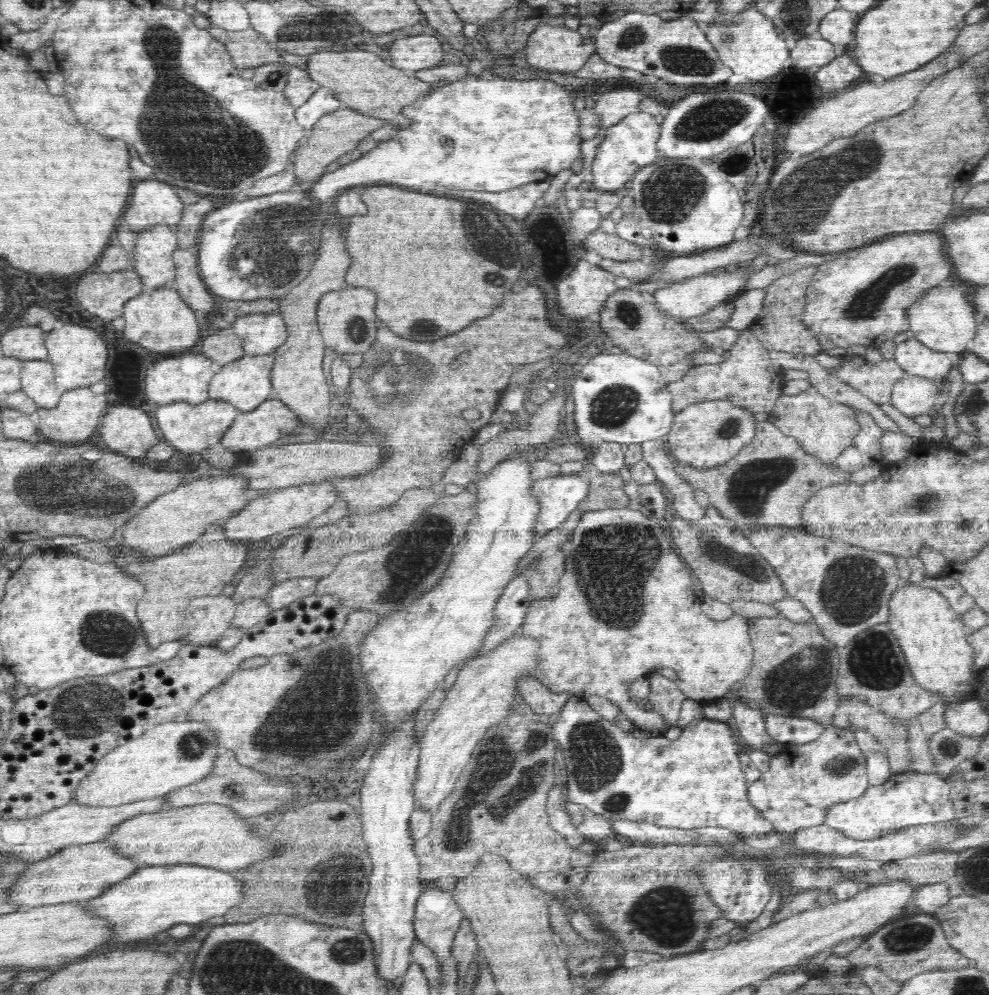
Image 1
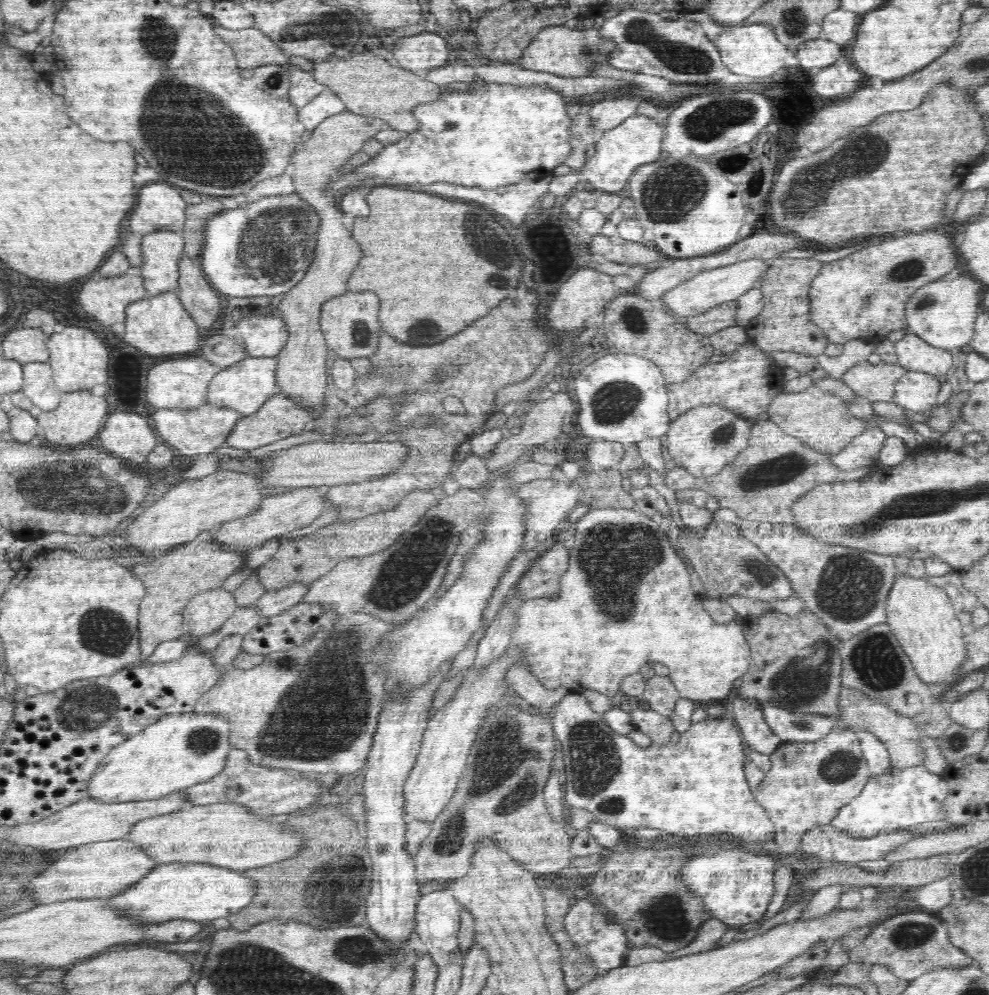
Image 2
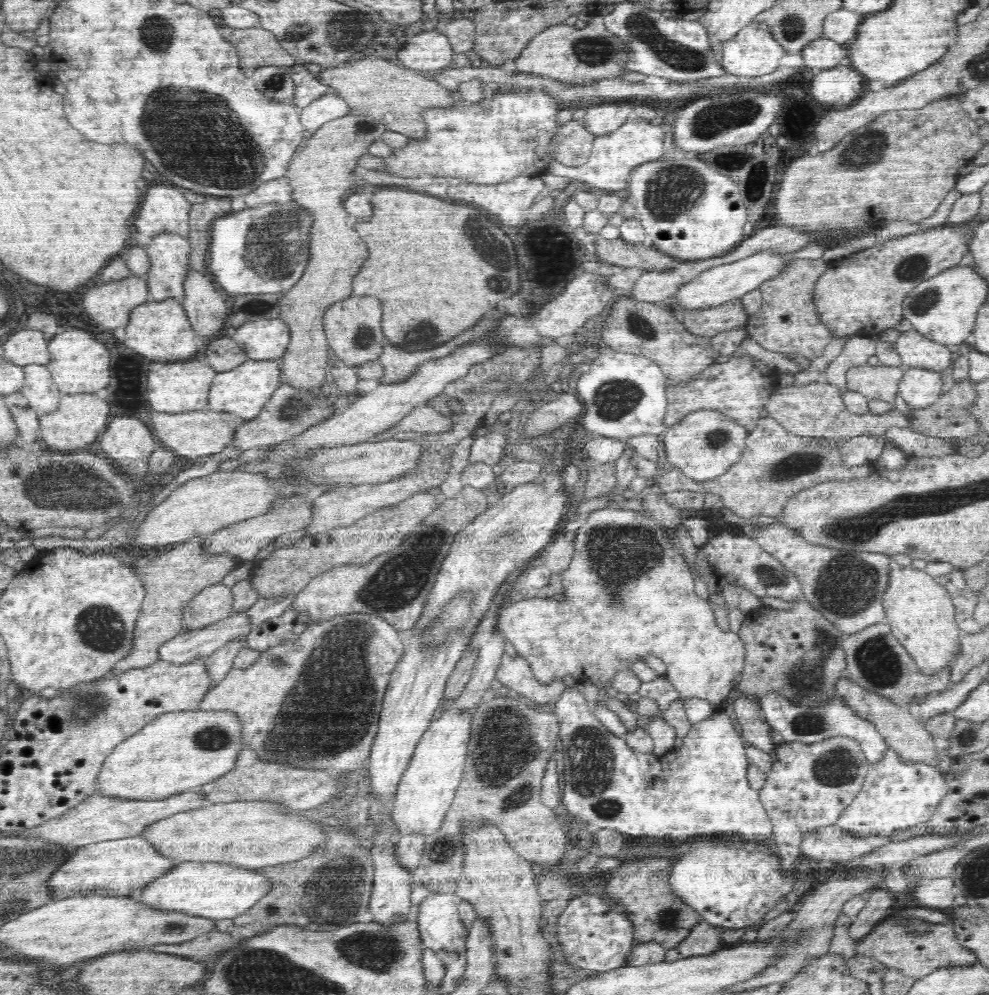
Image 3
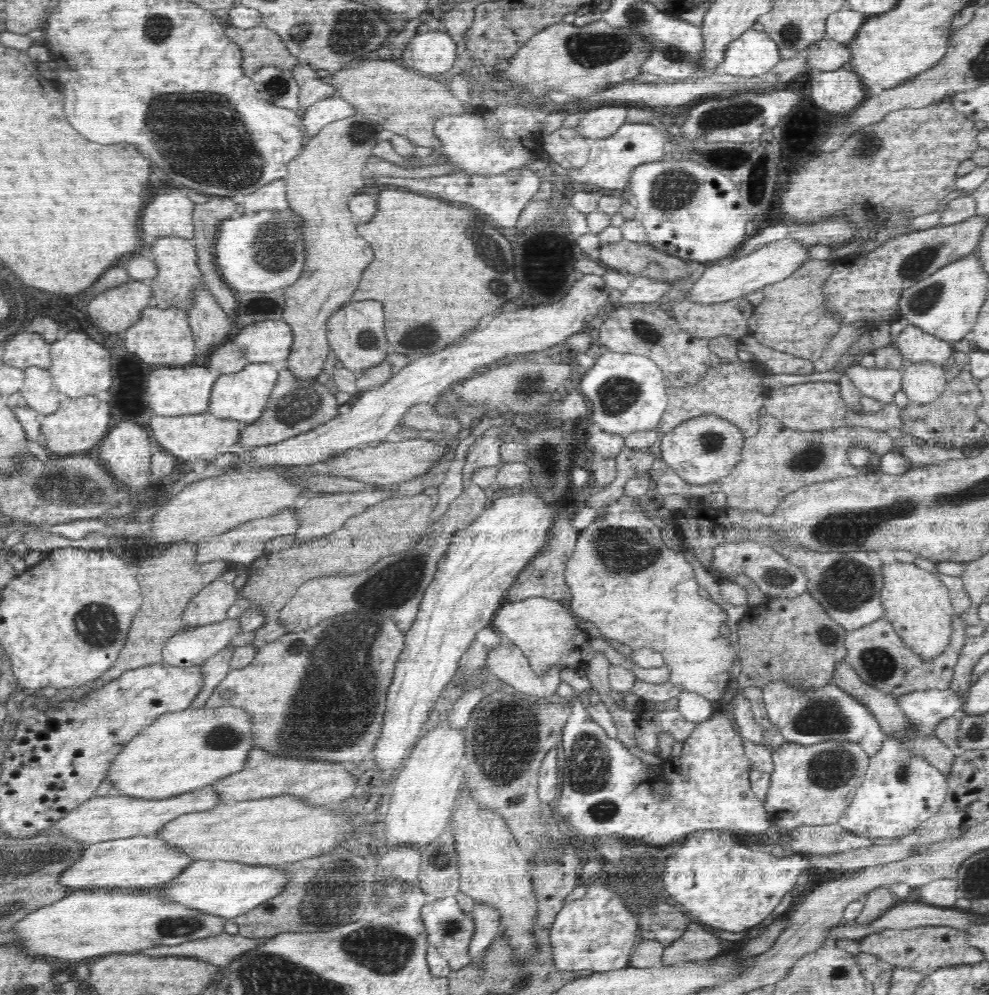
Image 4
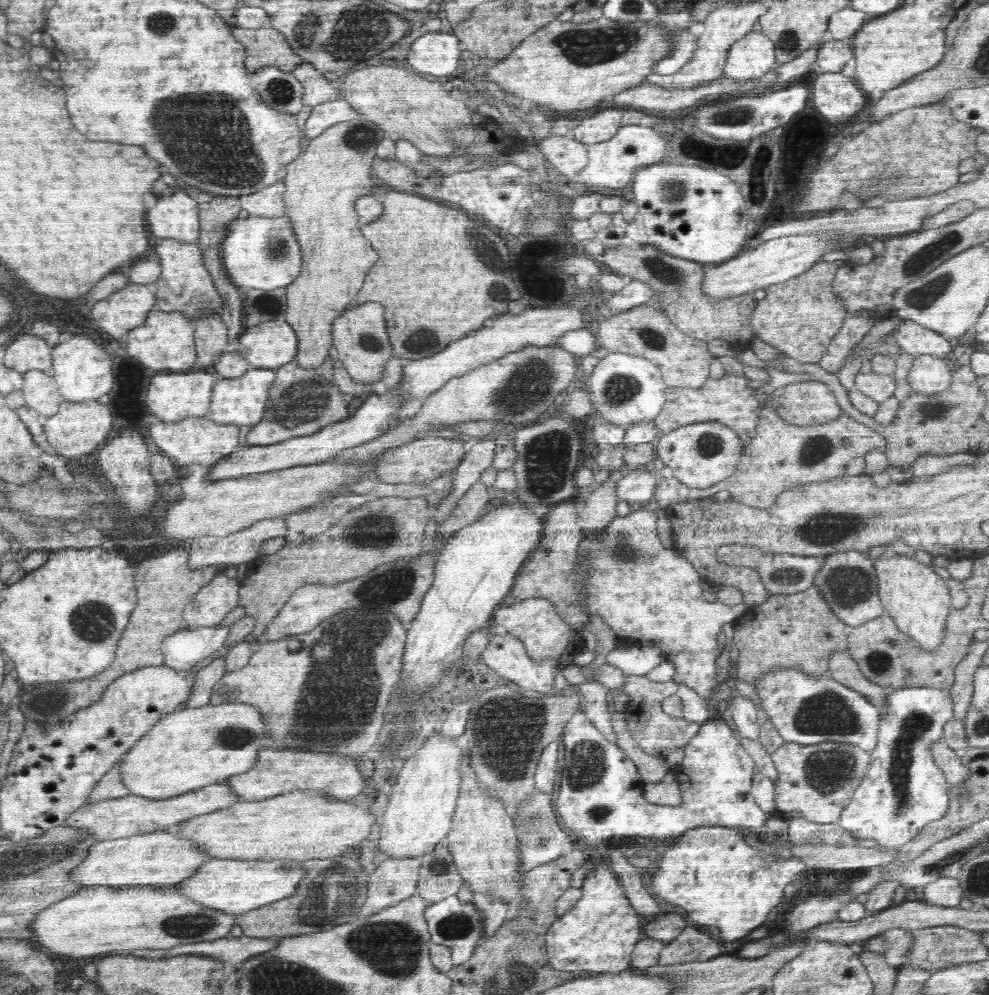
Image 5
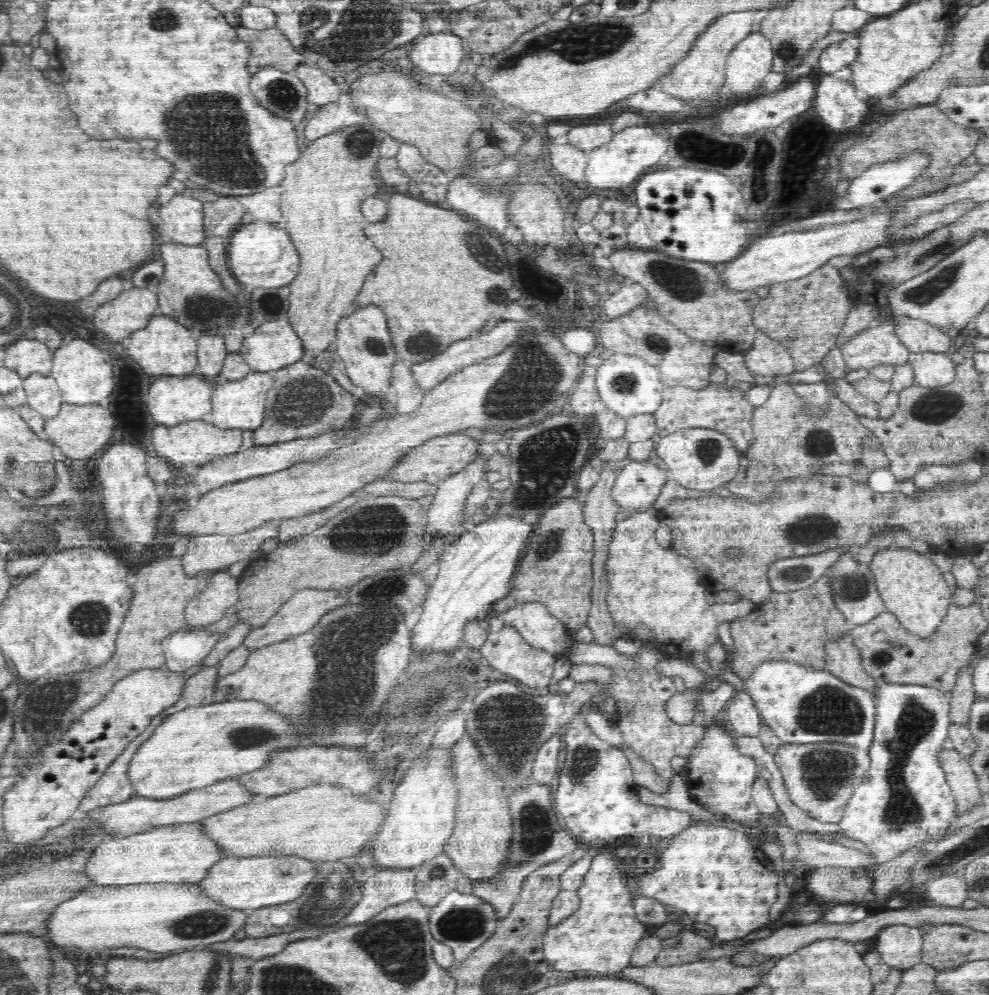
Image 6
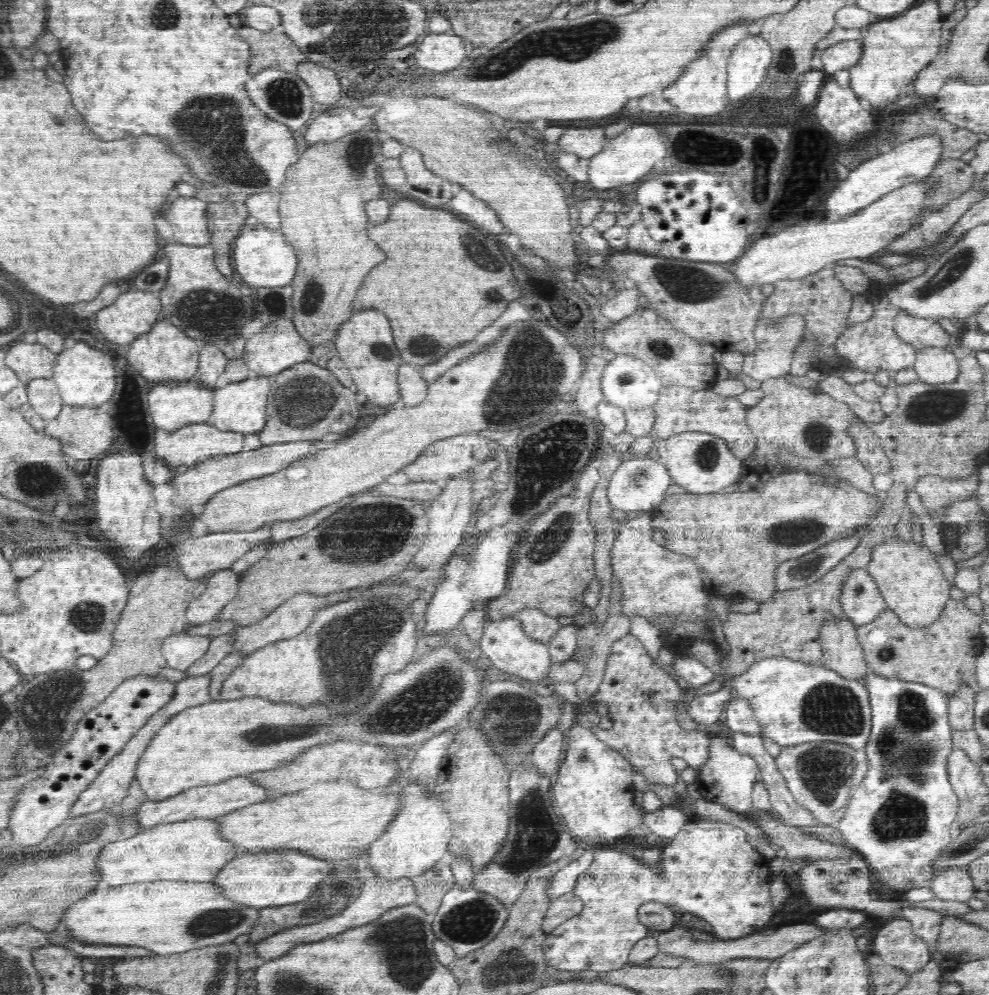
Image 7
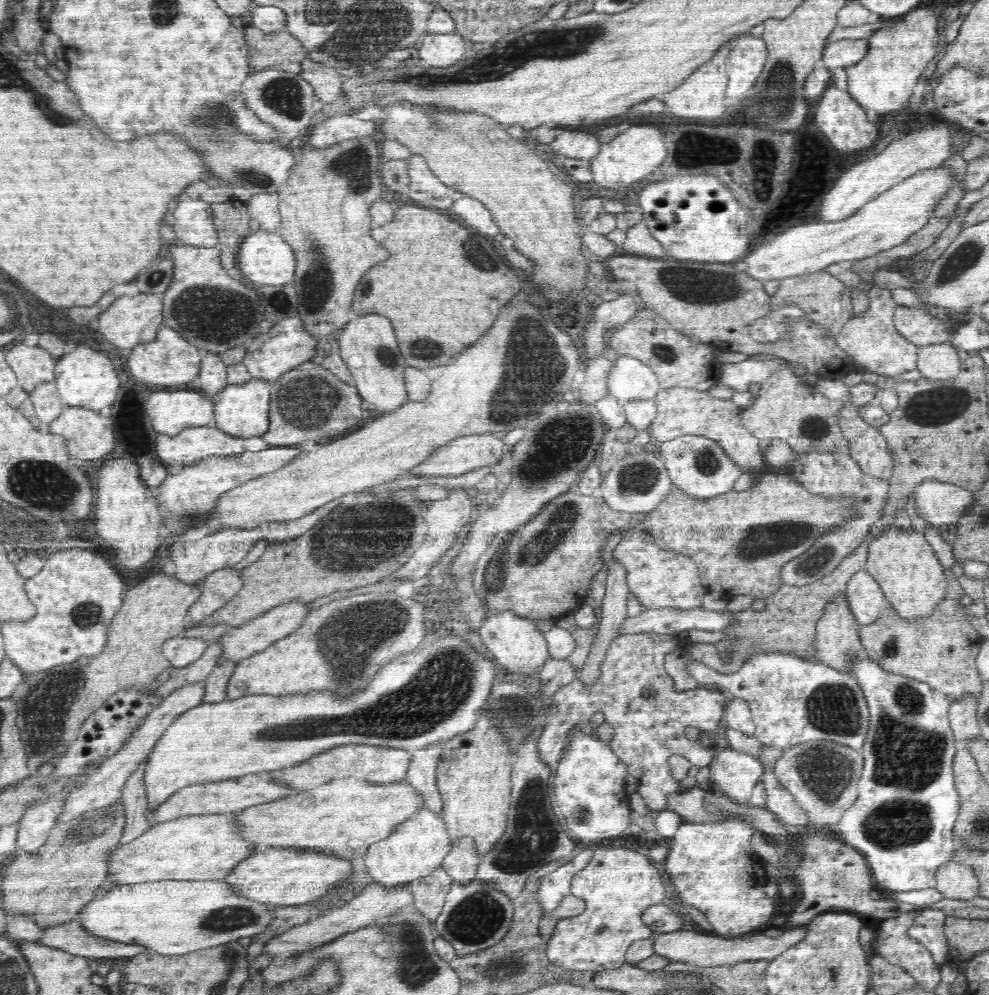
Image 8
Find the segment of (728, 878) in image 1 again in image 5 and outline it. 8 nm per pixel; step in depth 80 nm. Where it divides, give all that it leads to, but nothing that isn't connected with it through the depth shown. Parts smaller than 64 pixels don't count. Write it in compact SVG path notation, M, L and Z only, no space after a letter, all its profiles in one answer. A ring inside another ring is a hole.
M708 825L692 828L681 834L673 847L662 855L658 865L659 870L652 878L652 888L654 888L652 895L686 910L690 925L702 929L706 926L717 926L720 929L718 939L721 942L742 938L762 926L768 920L768 914L780 904L786 886L802 870L806 870L806 864L800 858L792 856L790 860L778 861L774 856L767 855L765 851L750 847L750 844L742 838L739 828L726 826Z

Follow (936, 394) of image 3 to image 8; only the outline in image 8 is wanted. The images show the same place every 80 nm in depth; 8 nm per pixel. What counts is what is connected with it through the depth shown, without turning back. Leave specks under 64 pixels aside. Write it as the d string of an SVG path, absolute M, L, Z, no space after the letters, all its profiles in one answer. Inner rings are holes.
M950 342L919 347L917 369L924 378L948 380L961 371L963 354Z

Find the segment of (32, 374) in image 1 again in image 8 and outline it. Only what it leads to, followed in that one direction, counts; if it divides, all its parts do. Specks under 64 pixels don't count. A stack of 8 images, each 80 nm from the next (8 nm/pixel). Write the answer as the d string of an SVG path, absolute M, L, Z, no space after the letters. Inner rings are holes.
M54 382L40 383L34 387L33 391L30 391L29 399L36 409L37 424L42 428L49 425L62 412L62 400L56 392Z

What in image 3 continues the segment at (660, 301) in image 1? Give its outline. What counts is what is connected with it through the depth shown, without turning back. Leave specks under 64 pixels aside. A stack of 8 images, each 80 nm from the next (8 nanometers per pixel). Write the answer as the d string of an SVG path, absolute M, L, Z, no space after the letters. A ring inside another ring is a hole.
M756 252L746 258L709 268L701 272L690 282L683 284L676 292L677 306L683 310L713 310L719 309L721 304L741 298L747 292L760 288L765 280L780 274L780 271L794 258L794 255L774 254L773 252Z

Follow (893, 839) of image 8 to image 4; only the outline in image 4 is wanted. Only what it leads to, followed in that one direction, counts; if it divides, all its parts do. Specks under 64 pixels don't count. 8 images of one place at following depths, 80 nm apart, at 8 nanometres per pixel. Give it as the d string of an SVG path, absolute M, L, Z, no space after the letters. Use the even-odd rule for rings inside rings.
M930 689L916 690L898 696L898 706L906 719L910 720L908 728L914 733L934 735L937 724L952 715L959 715L964 703L966 691ZM886 734L878 754L869 758L862 786L856 791L844 816L839 818L842 828L866 838L897 838L902 841L944 804L948 794L947 777L928 760L914 756L903 746L899 734Z

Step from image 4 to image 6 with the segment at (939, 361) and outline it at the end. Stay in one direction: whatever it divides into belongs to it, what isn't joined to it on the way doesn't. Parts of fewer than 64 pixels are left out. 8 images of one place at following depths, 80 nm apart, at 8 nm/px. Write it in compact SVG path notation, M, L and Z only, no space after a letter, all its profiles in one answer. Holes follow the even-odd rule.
M904 315L894 316L895 334L914 355L921 352L950 353L954 340L952 333L934 327L923 320Z

